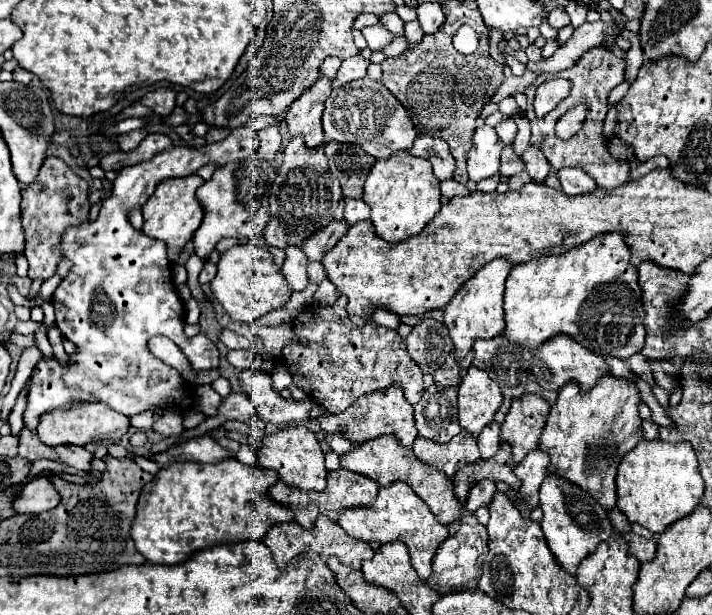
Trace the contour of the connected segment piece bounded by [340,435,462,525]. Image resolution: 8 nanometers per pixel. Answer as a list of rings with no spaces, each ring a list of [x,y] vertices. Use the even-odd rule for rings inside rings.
[[[382,435],[382,437],[370,439],[362,445],[356,445],[354,449],[350,449],[350,453],[340,455],[340,467],[348,469],[348,471],[354,471],[354,473],[360,473],[360,475],[366,475],[372,481],[376,481],[380,487],[388,487],[394,481],[408,483],[414,489],[414,493],[430,507],[430,511],[434,513],[434,517],[442,525],[454,523],[462,513],[462,503],[454,495],[452,481],[446,479],[444,473],[440,473],[436,467],[418,461],[414,457],[412,449],[404,449],[396,437]]]

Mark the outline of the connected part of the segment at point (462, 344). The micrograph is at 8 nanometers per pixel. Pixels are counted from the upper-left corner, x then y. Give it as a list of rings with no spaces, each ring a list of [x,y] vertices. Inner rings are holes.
[[[496,259],[486,263],[466,285],[454,295],[454,299],[444,307],[444,325],[448,327],[450,339],[454,343],[454,359],[462,361],[472,349],[476,339],[492,339],[504,331],[504,283],[512,265],[506,259]]]

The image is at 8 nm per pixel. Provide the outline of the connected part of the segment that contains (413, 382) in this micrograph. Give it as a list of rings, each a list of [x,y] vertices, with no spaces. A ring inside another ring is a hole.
[[[340,297],[330,307],[310,305],[294,319],[296,335],[302,341],[294,341],[284,347],[286,369],[292,371],[294,385],[298,385],[308,397],[330,413],[342,413],[358,397],[374,391],[382,391],[390,385],[398,385],[404,391],[406,401],[416,405],[422,399],[422,373],[418,365],[408,357],[404,339],[394,329],[380,327],[370,321],[358,327],[346,313],[346,297]]]

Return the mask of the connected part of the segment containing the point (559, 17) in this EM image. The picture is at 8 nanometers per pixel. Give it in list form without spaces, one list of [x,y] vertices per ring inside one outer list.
[[[556,7],[556,9],[552,9],[550,15],[548,15],[548,23],[550,23],[554,29],[562,29],[562,27],[570,25],[570,17],[568,17],[568,13],[564,11],[564,7]]]

